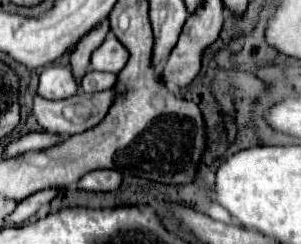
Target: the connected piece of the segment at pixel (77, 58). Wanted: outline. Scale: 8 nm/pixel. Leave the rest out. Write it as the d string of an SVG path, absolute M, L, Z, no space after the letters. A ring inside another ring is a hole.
M104 21L100 27L96 27L94 31L90 31L90 33L74 47L74 51L72 51L72 55L70 55L70 65L72 65L72 73L74 73L78 79L84 77L84 73L88 71L90 55L92 55L94 49L100 47L100 43L104 41L106 33L108 33L108 25L106 25L106 21Z

